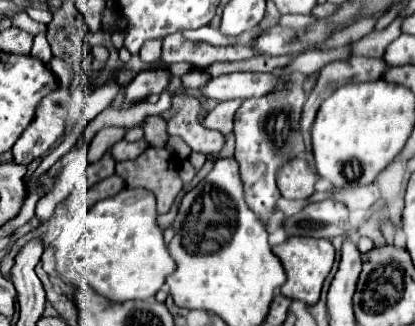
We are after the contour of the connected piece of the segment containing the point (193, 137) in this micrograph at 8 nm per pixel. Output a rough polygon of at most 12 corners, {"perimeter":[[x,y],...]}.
{"perimeter":[[171,93],[175,113],[167,133],[193,151],[217,155],[223,135],[201,123],[197,95]]}

